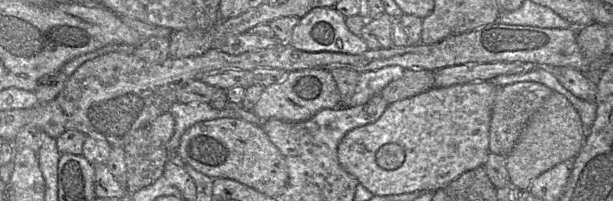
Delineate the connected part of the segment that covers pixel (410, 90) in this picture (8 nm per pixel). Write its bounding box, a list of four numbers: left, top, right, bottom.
[381,70,435,104]

